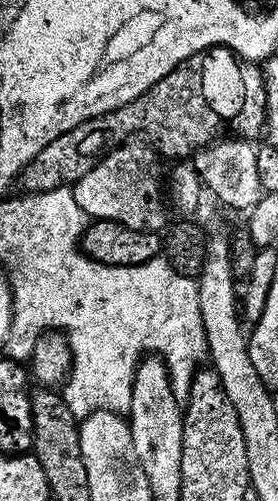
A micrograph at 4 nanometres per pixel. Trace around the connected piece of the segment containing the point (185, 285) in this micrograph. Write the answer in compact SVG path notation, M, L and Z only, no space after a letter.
M71 254L71 258L67 258L67 262L71 262L71 266L75 266L75 270L79 270L79 274L75 274L75 278L83 278L83 286L75 286L75 290L71 290L71 294L67 294L67 298L63 298L63 302L59 302L59 298L55 298L55 302L51 302L51 306L55 306L55 322L59 322L56 329L66 333L69 344L71 345L71 374L61 387L61 395L65 404L69 406L69 410L73 412L73 416L78 420L82 420L98 410L112 411L115 414L126 415L131 408L131 393L133 392L135 370L146 354L158 356L163 359L164 364L167 366L167 375L171 378L171 387L177 396L177 400L180 404L186 403L187 397L189 396L189 388L193 384L193 376L196 370L200 369L202 363L199 361L202 358L204 361L205 355L207 354L207 337L203 331L201 308L199 307L198 281L194 278L181 276L165 260L146 262L140 266L106 266L100 262L94 262L86 254L81 258L75 258L75 254Z

